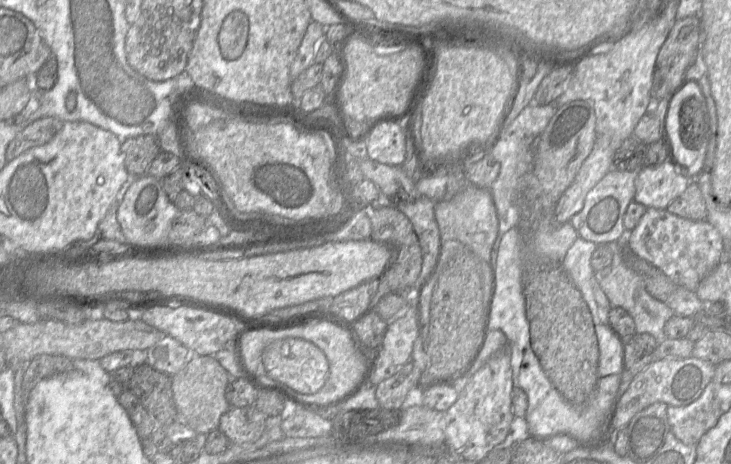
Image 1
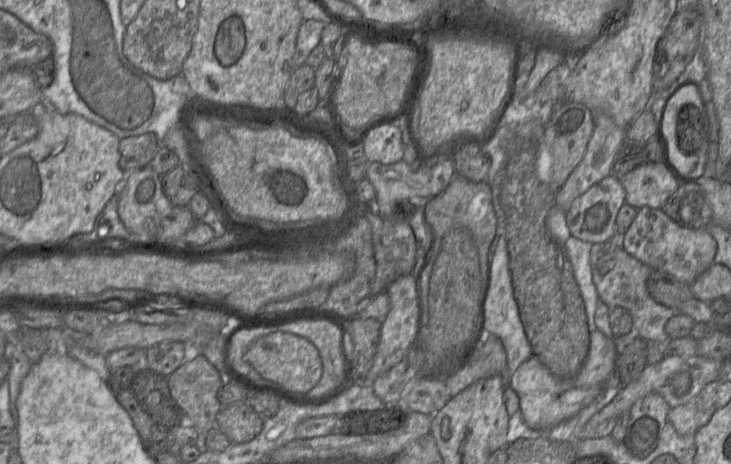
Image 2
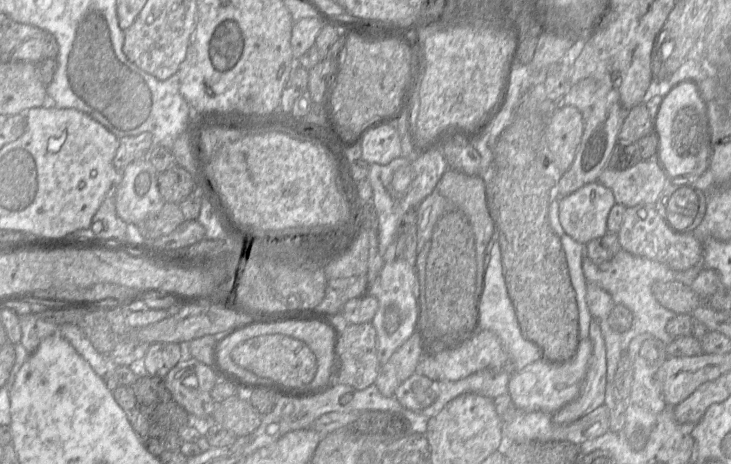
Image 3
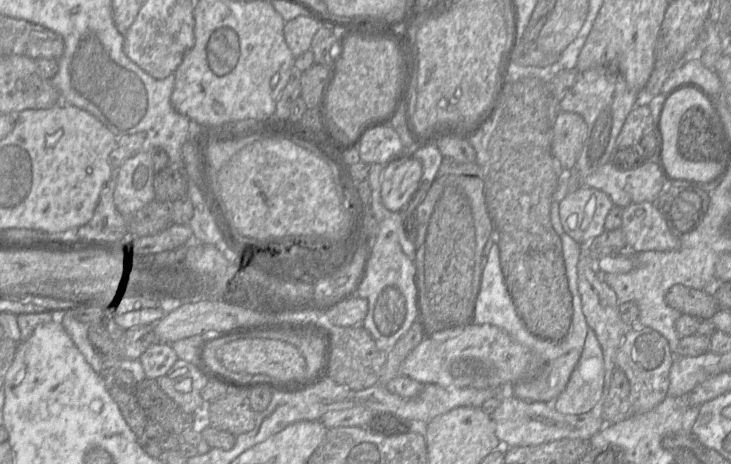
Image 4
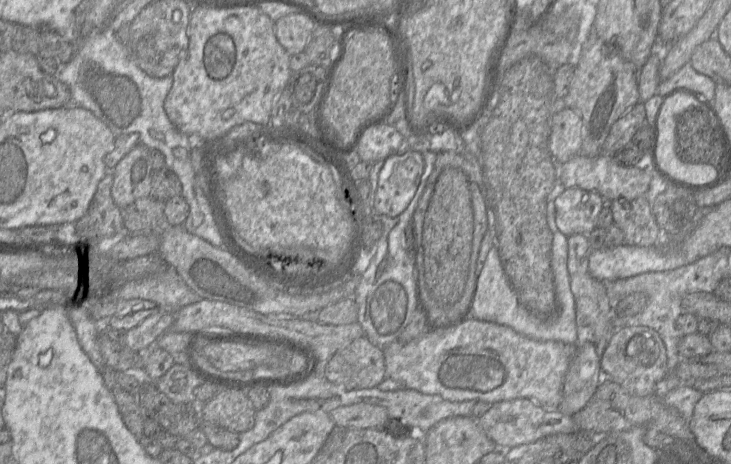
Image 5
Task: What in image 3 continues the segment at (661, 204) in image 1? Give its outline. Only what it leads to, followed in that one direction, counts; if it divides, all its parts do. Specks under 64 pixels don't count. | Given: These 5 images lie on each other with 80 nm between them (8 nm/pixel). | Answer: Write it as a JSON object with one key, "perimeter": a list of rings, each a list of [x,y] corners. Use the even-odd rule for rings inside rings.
{"perimeter":[[[649,160],[625,171],[607,168],[596,182],[602,183],[613,192],[617,204],[631,208],[639,204],[655,205],[670,180],[673,181],[666,175],[658,160]]]}

